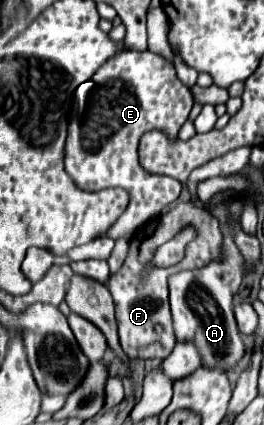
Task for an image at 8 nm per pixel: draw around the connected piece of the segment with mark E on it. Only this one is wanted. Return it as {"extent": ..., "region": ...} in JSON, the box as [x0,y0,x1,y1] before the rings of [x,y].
{"extent":[64,50,194,240],"region":[[[126,50],[122,56],[116,56],[114,60],[108,60],[96,74],[90,78],[90,82],[84,84],[82,92],[78,92],[74,102],[74,116],[68,124],[68,138],[66,138],[66,154],[64,164],[68,176],[74,180],[74,184],[86,192],[102,190],[102,188],[122,188],[130,194],[130,204],[122,216],[122,222],[116,222],[106,236],[118,240],[132,236],[142,224],[154,220],[162,212],[164,206],[174,202],[180,196],[182,184],[170,176],[164,174],[152,174],[144,170],[138,162],[138,142],[142,134],[150,130],[162,130],[168,134],[168,138],[174,142],[178,138],[178,132],[182,124],[188,120],[188,114],[192,110],[194,98],[188,86],[184,86],[174,70],[174,64],[166,60],[160,54],[154,52],[130,52]]]}

